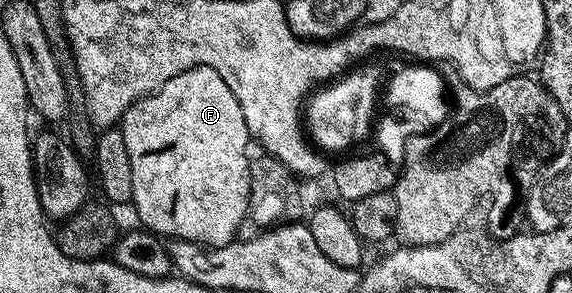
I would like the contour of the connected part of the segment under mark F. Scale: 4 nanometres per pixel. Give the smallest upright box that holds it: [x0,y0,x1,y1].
[122,66,250,249]

